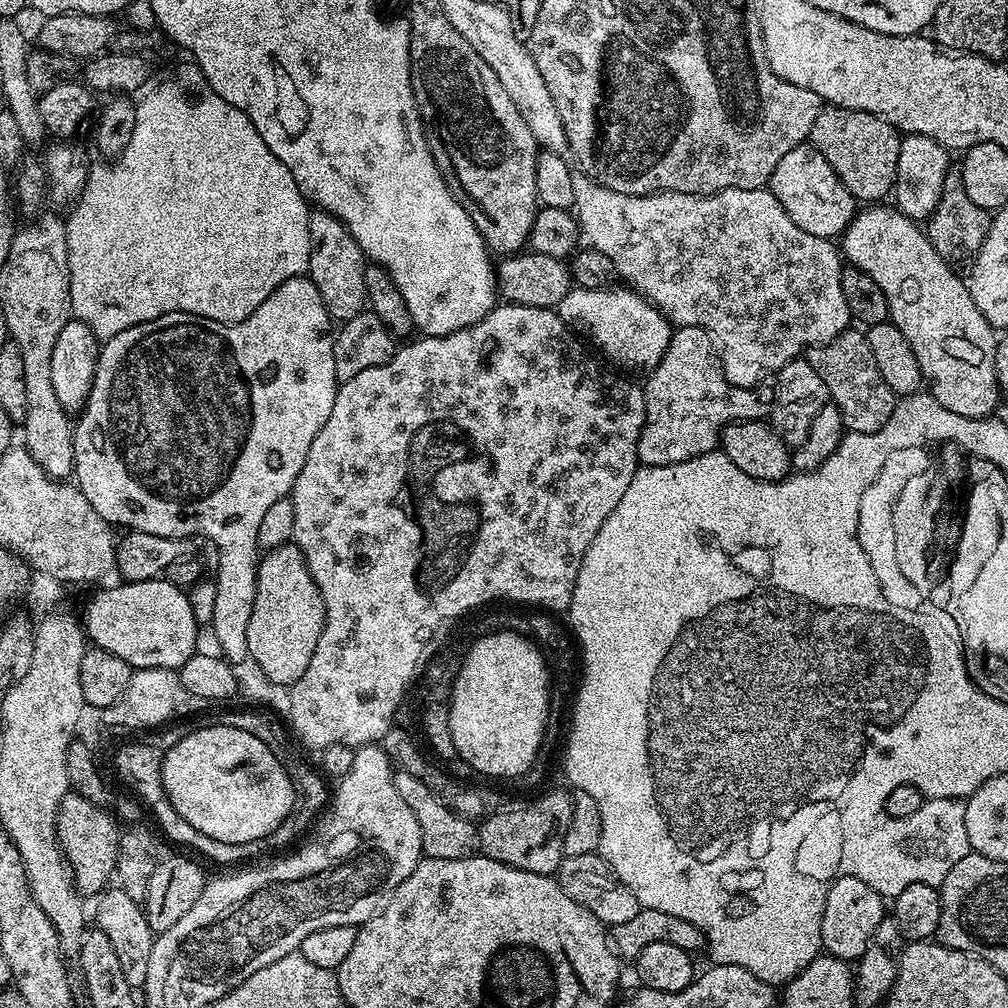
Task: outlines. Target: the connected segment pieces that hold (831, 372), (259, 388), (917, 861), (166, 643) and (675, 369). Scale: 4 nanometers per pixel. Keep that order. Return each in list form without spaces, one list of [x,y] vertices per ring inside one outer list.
[[[849,326],[846,331],[838,334],[830,342],[814,345],[808,349],[806,359],[810,366],[814,366],[814,370],[818,370],[818,378],[822,378],[822,382],[826,386],[829,401],[838,406],[847,431],[874,434],[878,430],[882,430],[882,426],[886,426],[898,397],[895,392],[890,390],[890,386],[886,386],[878,365],[874,363],[874,353],[870,351],[867,335],[859,327]]]
[[[307,275],[295,276],[250,318],[237,324],[219,324],[210,318],[202,318],[185,312],[162,314],[150,322],[142,322],[130,330],[122,330],[122,334],[114,334],[103,341],[100,355],[96,358],[94,382],[78,419],[74,424],[72,445],[74,446],[74,483],[82,494],[86,494],[86,502],[98,510],[98,514],[110,526],[121,524],[124,530],[154,534],[158,538],[196,538],[205,536],[220,553],[216,556],[215,604],[217,609],[244,608],[245,613],[254,610],[256,597],[256,579],[260,565],[261,549],[257,545],[258,526],[266,515],[266,510],[274,506],[274,502],[285,499],[291,493],[294,482],[302,470],[302,462],[306,462],[306,454],[310,454],[310,445],[322,426],[326,426],[326,418],[330,418],[330,410],[334,410],[334,398],[338,381],[334,370],[334,321],[329,316],[322,302],[322,294],[318,294],[318,286],[308,279]]]
[[[937,796],[935,798],[925,799],[924,805],[916,811],[915,814],[909,814],[906,818],[894,818],[884,813],[883,803],[876,802],[869,807],[868,804],[848,804],[845,808],[835,808],[837,816],[834,818],[832,825],[833,833],[838,837],[838,850],[833,853],[835,865],[830,866],[830,874],[832,877],[853,876],[862,882],[866,882],[866,886],[873,888],[879,896],[885,898],[895,898],[898,894],[902,894],[902,890],[906,890],[906,886],[914,886],[914,882],[922,882],[923,884],[940,885],[946,878],[946,874],[950,874],[950,870],[957,862],[962,862],[962,858],[966,858],[970,851],[968,847],[968,835],[966,834],[966,810],[964,809],[965,801],[960,798],[951,796]]]
[[[163,578],[120,582],[117,588],[104,588],[101,592],[94,593],[84,608],[82,623],[87,639],[95,647],[110,650],[110,654],[118,654],[118,658],[122,658],[122,662],[126,662],[133,670],[139,668],[178,670],[198,651],[196,645],[198,625],[194,618],[194,610],[188,601],[188,593]]]
[[[686,326],[685,328],[676,328],[672,333],[672,337],[670,338],[670,342],[668,343],[668,349],[666,350],[666,354],[662,354],[662,362],[658,362],[658,366],[652,369],[651,372],[647,373],[646,379],[648,381],[643,381],[642,387],[644,390],[644,401],[646,402],[646,418],[644,419],[644,425],[642,426],[642,434],[638,438],[638,442],[636,443],[636,459],[639,461],[643,467],[653,468],[654,466],[674,466],[678,462],[686,462],[690,458],[698,458],[702,454],[706,454],[707,452],[717,451],[718,445],[720,443],[720,433],[724,431],[724,428],[728,424],[733,424],[735,420],[762,420],[767,421],[769,417],[772,415],[772,397],[773,393],[771,391],[768,392],[756,392],[760,390],[753,390],[752,388],[739,388],[738,386],[734,386],[731,382],[729,382],[724,376],[724,367],[720,364],[720,357],[718,355],[718,349],[715,344],[712,342],[712,336],[706,330],[702,330],[698,326]]]

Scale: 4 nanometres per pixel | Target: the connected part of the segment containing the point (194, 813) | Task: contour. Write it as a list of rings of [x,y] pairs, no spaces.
[[[209,722],[205,728],[186,733],[172,749],[164,752],[162,780],[174,810],[207,838],[226,843],[264,842],[268,835],[271,837],[278,832],[280,824],[298,804],[298,789],[282,761],[279,755],[271,752],[270,746],[248,733],[246,728]]]

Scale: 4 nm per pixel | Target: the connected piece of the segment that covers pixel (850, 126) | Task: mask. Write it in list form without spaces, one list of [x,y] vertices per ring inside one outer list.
[[[824,106],[818,118],[814,118],[810,143],[834,166],[834,174],[842,178],[857,202],[880,202],[895,189],[901,139],[898,129],[881,116],[853,108]]]

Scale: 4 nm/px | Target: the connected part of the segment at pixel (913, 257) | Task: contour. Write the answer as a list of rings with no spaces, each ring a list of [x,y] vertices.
[[[864,206],[838,240],[838,248],[843,259],[851,267],[862,270],[884,292],[888,303],[888,320],[898,330],[902,330],[902,338],[910,342],[910,350],[914,350],[914,358],[918,358],[918,366],[924,375],[927,391],[946,410],[954,414],[962,414],[962,418],[991,417],[996,403],[1002,397],[998,378],[995,372],[995,352],[998,341],[997,333],[982,318],[982,310],[974,306],[974,298],[970,298],[968,285],[963,279],[955,276],[953,265],[947,264],[934,250],[928,240],[928,233],[917,221],[906,218],[895,206]]]

